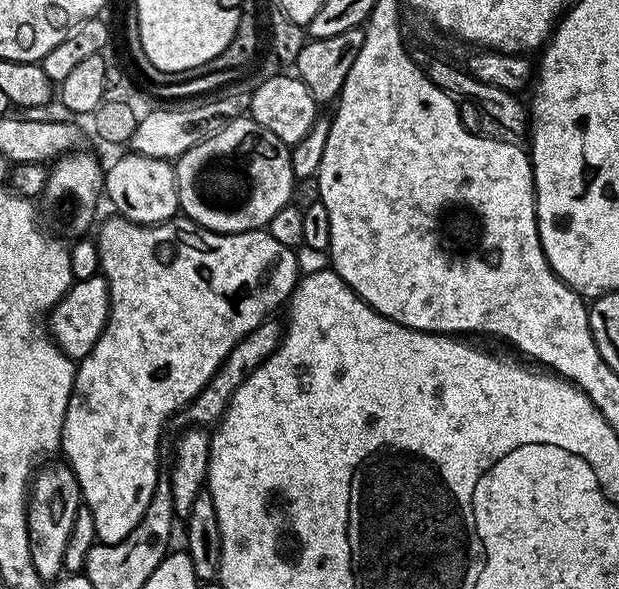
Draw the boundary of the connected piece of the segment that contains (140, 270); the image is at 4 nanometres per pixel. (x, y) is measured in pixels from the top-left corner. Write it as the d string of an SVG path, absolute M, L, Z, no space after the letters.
M177 214L172 220L166 220L160 224L135 224L124 216L112 215L112 220L107 220L99 228L97 245L99 250L99 267L101 275L107 279L109 294L111 295L111 313L107 319L105 330L101 338L97 338L97 346L89 350L84 360L78 361L75 370L75 391L69 398L69 406L63 423L63 439L61 441L61 452L65 457L65 463L71 467L73 474L79 483L82 503L93 514L93 526L95 527L95 538L100 544L116 544L124 540L128 534L135 529L137 522L145 514L149 502L155 493L157 482L161 478L159 472L159 439L163 436L163 423L174 414L178 408L186 406L190 400L195 400L199 395L204 395L207 384L213 378L213 374L225 362L229 350L253 330L253 326L260 324L262 320L268 319L271 312L278 304L286 305L291 298L291 292L301 275L299 260L292 249L281 246L277 238L273 238L266 230L254 232L234 232L224 234L205 230L197 226L197 222L187 219L182 214Z

